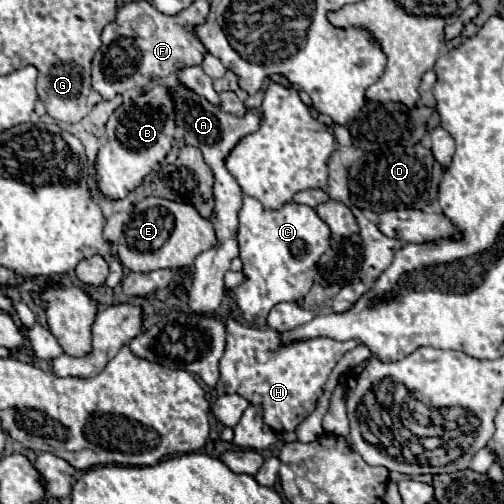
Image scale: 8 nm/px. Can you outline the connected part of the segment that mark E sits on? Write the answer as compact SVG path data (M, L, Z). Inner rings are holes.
M147 197L135 205L131 219L123 225L123 237L117 243L117 255L129 271L185 269L195 257L213 245L215 233L209 219L201 217L191 203L177 203L161 197Z

